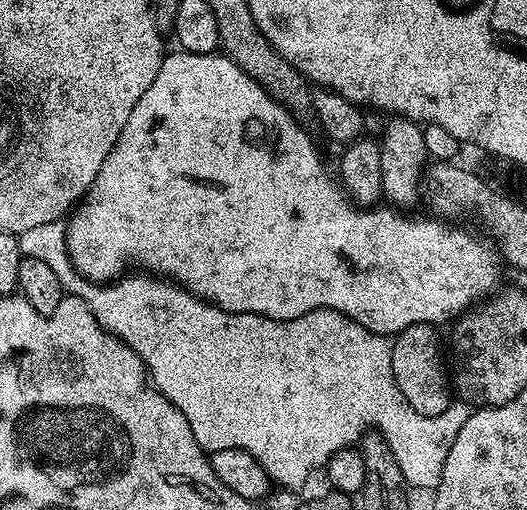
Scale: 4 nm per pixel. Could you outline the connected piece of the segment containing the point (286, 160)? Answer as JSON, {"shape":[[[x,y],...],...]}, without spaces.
{"shape":[[[224,52],[211,54],[177,54],[166,53],[161,59],[161,67],[147,92],[139,96],[131,116],[127,116],[127,124],[123,124],[123,132],[119,132],[119,140],[103,160],[103,168],[95,176],[95,180],[85,193],[84,201],[68,215],[65,228],[65,239],[73,267],[84,278],[94,284],[112,282],[126,273],[128,262],[138,262],[154,276],[170,279],[189,290],[197,298],[202,298],[227,312],[236,314],[258,314],[271,320],[295,320],[312,310],[338,310],[353,322],[357,322],[372,334],[397,335],[401,330],[413,324],[427,322],[452,323],[461,317],[466,310],[488,299],[502,285],[501,251],[488,237],[480,238],[472,234],[465,224],[453,220],[442,220],[437,216],[429,218],[408,218],[408,213],[389,204],[377,204],[366,208],[358,204],[336,181],[329,179],[325,171],[325,162],[313,143],[313,138],[300,126],[298,119],[281,103],[276,102],[262,86],[239,64],[235,64]]]}

